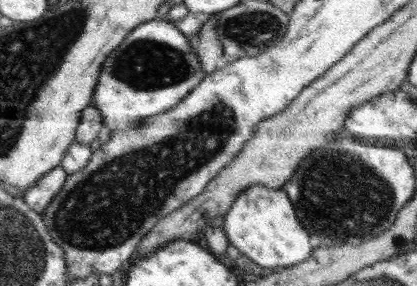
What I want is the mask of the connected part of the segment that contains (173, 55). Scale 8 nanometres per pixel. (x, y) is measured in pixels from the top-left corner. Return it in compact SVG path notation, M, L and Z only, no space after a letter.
M156 18L135 26L108 54L99 70L91 104L100 111L104 126L112 131L128 130L140 126L148 117L170 110L206 75L183 31L170 20Z

